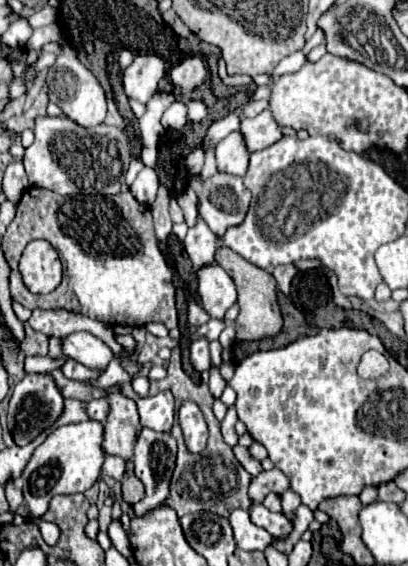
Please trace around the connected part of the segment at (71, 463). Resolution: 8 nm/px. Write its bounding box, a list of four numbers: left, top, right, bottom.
[23,420,105,518]

